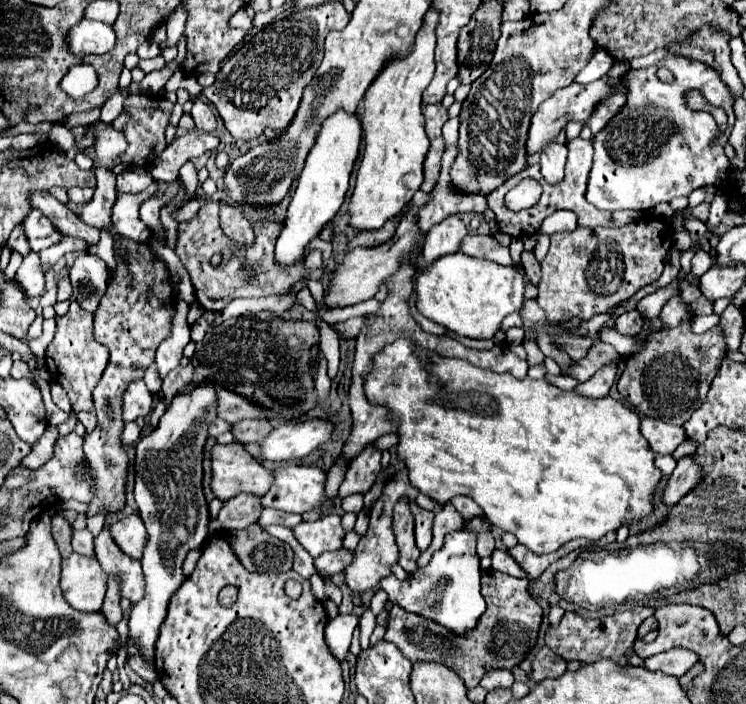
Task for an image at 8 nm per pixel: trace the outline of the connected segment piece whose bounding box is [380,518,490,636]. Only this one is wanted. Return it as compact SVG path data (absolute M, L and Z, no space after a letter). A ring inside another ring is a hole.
M476 518L476 522L466 522L466 528L468 530L462 532L448 532L444 536L444 546L432 554L432 560L426 568L420 568L402 582L394 574L380 582L380 588L388 594L392 604L406 612L438 622L456 636L466 636L472 632L486 610L486 602L480 594L480 558L476 554L476 534L480 530L488 532L490 526L484 522L484 518Z

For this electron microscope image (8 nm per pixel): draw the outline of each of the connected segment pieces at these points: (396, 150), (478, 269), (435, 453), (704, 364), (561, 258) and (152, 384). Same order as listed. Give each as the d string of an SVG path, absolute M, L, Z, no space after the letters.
M430 8L424 24L416 36L414 50L400 62L388 62L380 72L380 78L372 82L362 102L362 126L364 126L364 156L358 168L356 188L350 198L350 226L358 232L378 230L386 220L398 216L412 200L414 192L422 184L422 162L428 152L428 136L424 134L422 116L422 92L434 74L434 26L438 22L436 12Z
M462 252L440 256L432 266L422 266L416 274L416 310L428 320L466 338L490 340L504 316L520 310L524 302L526 278L516 266L500 266L490 260L476 260Z
M398 338L390 346L384 346L380 352L372 356L372 370L362 376L364 380L364 394L372 404L386 406L388 408L388 420L396 424L396 456L404 462L408 468L408 478L414 488L418 488L422 494L430 496L436 504L444 506L454 496L470 496L482 510L484 518L498 526L504 532L510 532L518 538L520 544L524 544L534 554L548 554L558 550L562 544L574 540L574 538L588 538L598 540L610 530L618 530L620 524L632 524L634 520L640 520L642 516L648 516L652 512L652 494L658 488L658 482L662 478L662 472L654 466L654 454L644 446L644 436L640 434L640 418L634 410L626 408L620 400L614 400L610 396L604 396L600 400L596 398L584 398L576 390L566 392L556 386L552 386L546 378L532 380L532 378L514 378L512 374L496 374L490 370L482 370L470 362L464 362L460 358L442 358L440 354L422 350L418 344L414 344L408 338Z
M690 322L668 328L650 336L646 348L626 360L626 368L618 380L618 390L640 416L658 418L668 424L682 426L704 402L708 386L726 356L722 330L710 328L704 334L692 334Z
M642 218L622 228L582 228L574 232L558 232L550 236L550 250L542 260L542 278L538 284L538 304L546 312L550 322L568 322L572 318L590 320L596 314L606 314L620 302L628 300L642 286L652 284L660 278L664 270L664 260L674 244L672 236L662 236L668 232L668 224L658 218Z
M154 362L146 368L146 372L144 372L144 382L146 382L146 386L152 390L152 394L158 394L158 392L160 392L162 380L160 380L160 376L158 376L158 370L156 370L156 364L154 364Z

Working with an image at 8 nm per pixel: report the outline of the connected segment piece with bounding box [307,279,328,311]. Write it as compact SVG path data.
M309 279L307 287L309 291L311 292L315 301L320 304L320 309L323 311L327 311L328 308L326 308L326 306L324 306L324 303L323 303L323 296L324 296L325 288L322 285L322 283L320 281Z

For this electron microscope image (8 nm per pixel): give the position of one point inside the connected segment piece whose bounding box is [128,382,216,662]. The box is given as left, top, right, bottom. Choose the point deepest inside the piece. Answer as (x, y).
(168, 491)

